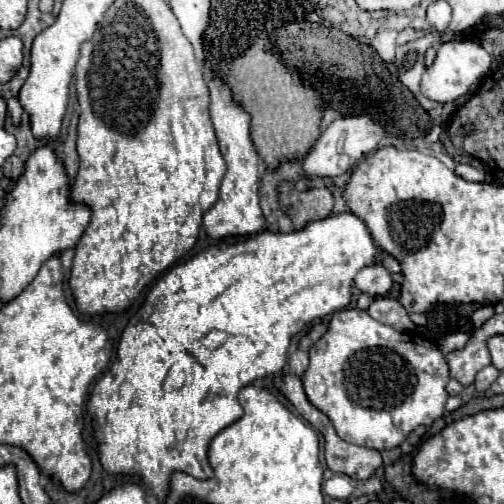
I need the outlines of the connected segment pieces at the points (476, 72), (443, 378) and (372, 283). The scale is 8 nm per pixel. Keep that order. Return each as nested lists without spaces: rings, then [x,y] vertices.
[[[450,40],[440,48],[432,68],[424,72],[424,80],[422,80],[424,96],[434,102],[446,104],[458,100],[460,96],[470,94],[472,87],[477,87],[474,84],[479,84],[490,71],[491,66],[488,63],[488,54],[482,48],[482,44],[474,40]]]
[[[344,308],[332,316],[328,332],[310,348],[310,364],[302,376],[308,400],[330,418],[338,436],[350,444],[374,450],[396,448],[414,428],[420,424],[428,426],[440,418],[448,398],[444,390],[448,380],[444,354],[432,342],[416,334],[398,332],[358,308]]]
[[[374,264],[368,268],[362,268],[356,278],[354,278],[354,286],[370,296],[384,296],[390,288],[392,288],[392,274],[382,266],[382,264]]]

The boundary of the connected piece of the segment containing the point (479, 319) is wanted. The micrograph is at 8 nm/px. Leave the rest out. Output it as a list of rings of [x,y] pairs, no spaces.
[[[482,306],[482,308],[474,310],[474,314],[472,314],[472,322],[474,322],[474,326],[482,326],[492,314],[494,314],[494,308],[492,308],[492,306]]]

